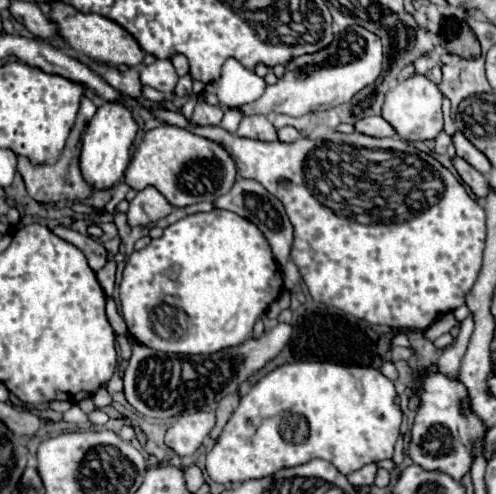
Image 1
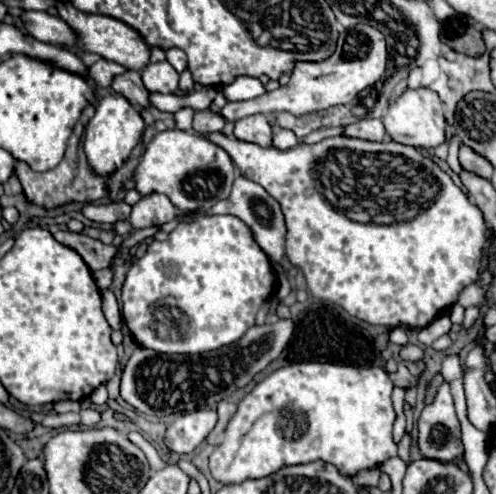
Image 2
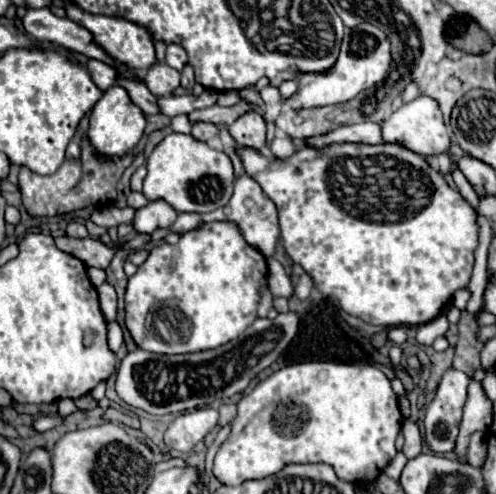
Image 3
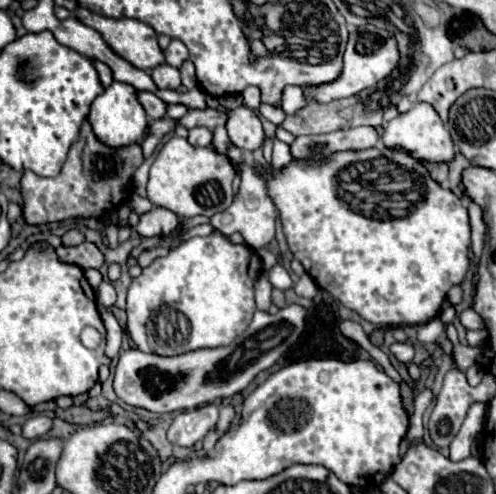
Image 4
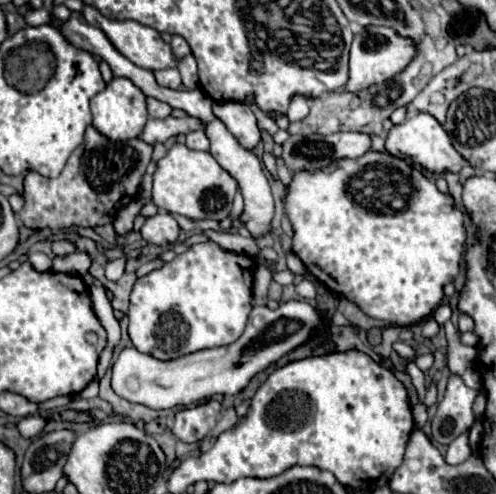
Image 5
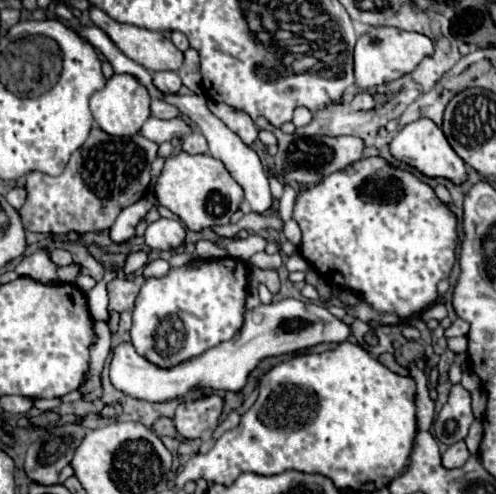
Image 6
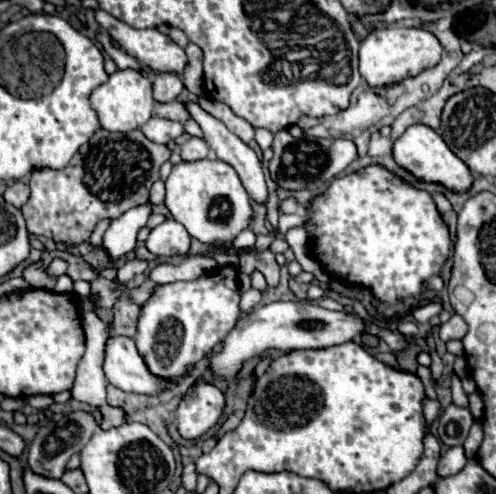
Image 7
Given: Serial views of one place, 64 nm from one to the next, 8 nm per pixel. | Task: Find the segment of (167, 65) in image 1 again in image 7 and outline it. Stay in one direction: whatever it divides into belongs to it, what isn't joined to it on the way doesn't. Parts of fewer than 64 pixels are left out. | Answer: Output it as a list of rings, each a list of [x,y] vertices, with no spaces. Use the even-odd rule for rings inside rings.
[[[158,74],[154,78],[154,100],[160,104],[174,102],[182,92],[184,84],[176,74]]]

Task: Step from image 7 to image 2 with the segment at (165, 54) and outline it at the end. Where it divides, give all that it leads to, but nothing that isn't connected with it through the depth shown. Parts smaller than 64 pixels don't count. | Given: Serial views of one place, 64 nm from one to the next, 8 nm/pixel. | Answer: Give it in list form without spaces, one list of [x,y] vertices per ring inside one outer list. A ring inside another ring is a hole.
[[[58,2],[56,8],[60,12],[60,18],[66,20],[74,28],[74,32],[78,34],[78,48],[80,50],[100,54],[106,60],[112,60],[112,62],[126,66],[128,70],[142,70],[150,62],[150,46],[144,42],[144,38],[134,28],[130,28],[122,20],[116,20],[112,16],[102,16],[102,14],[80,12],[70,2]]]

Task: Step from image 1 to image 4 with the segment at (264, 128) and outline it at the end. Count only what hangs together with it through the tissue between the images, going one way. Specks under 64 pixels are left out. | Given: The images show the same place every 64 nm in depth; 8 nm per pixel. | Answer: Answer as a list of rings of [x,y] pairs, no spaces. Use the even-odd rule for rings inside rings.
[[[238,106],[234,110],[224,110],[224,112],[228,112],[226,130],[234,146],[238,146],[240,150],[248,150],[248,152],[262,146],[264,132],[262,132],[260,118],[254,110],[246,106]]]

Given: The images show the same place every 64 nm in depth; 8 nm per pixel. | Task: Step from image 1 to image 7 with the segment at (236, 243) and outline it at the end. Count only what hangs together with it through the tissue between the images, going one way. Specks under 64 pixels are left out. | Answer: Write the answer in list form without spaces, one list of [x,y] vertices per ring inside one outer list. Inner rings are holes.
[[[232,266],[220,268],[194,282],[174,282],[160,286],[142,306],[138,318],[136,346],[148,370],[162,380],[180,380],[190,368],[228,336],[240,316],[238,276]]]

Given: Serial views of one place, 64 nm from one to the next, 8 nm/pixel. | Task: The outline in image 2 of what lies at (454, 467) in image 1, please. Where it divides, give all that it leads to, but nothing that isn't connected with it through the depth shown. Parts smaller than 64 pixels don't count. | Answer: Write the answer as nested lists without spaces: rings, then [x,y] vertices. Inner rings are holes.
[[[442,382],[438,396],[426,404],[418,420],[418,448],[424,458],[452,462],[462,454],[460,442],[460,422],[452,400],[452,390],[448,382]]]

